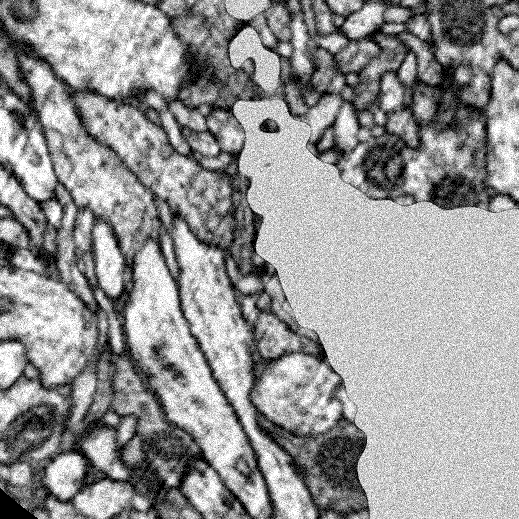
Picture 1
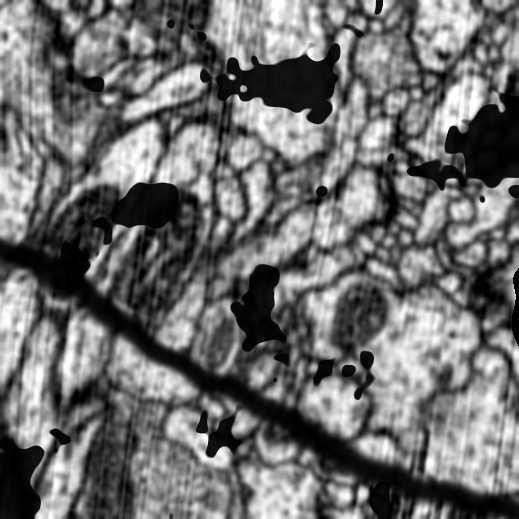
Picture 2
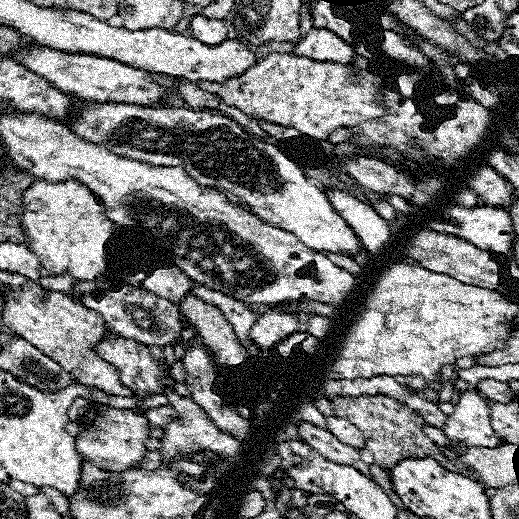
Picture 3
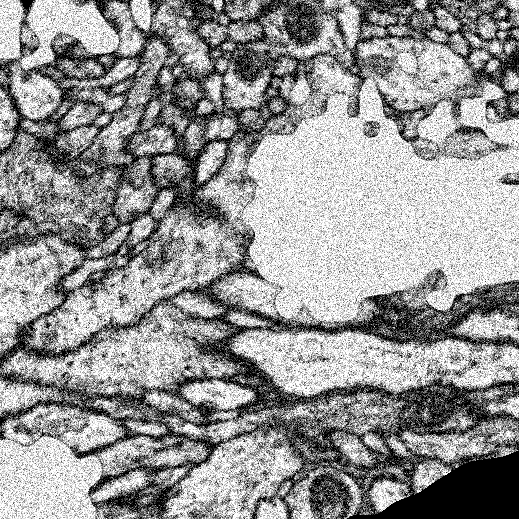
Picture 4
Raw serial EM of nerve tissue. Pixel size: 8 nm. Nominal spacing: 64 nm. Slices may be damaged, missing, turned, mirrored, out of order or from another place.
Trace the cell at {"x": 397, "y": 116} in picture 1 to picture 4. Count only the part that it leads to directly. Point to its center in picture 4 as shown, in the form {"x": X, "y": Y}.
{"x": 242, "y": 31}

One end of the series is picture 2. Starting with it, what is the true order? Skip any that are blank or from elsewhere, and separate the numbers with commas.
2, 3, 1, 4

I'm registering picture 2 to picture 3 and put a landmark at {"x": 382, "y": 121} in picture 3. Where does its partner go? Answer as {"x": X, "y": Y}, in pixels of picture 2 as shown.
{"x": 13, "y": 98}

